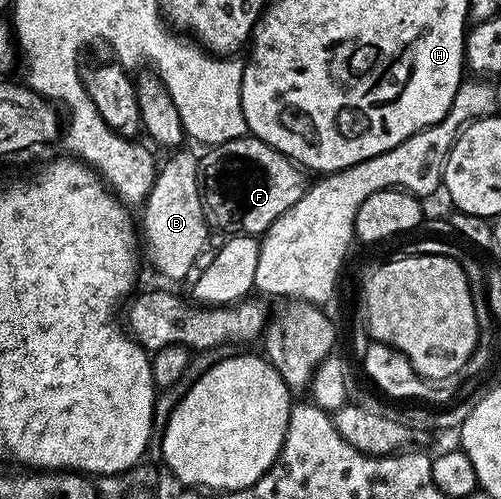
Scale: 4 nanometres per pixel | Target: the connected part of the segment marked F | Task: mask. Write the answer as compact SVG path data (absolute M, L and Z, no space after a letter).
M245 135L230 139L221 145L213 145L199 158L199 181L204 218L213 230L225 229L228 235L263 235L298 199L306 188L305 170L289 157L283 157L274 147L257 137Z

